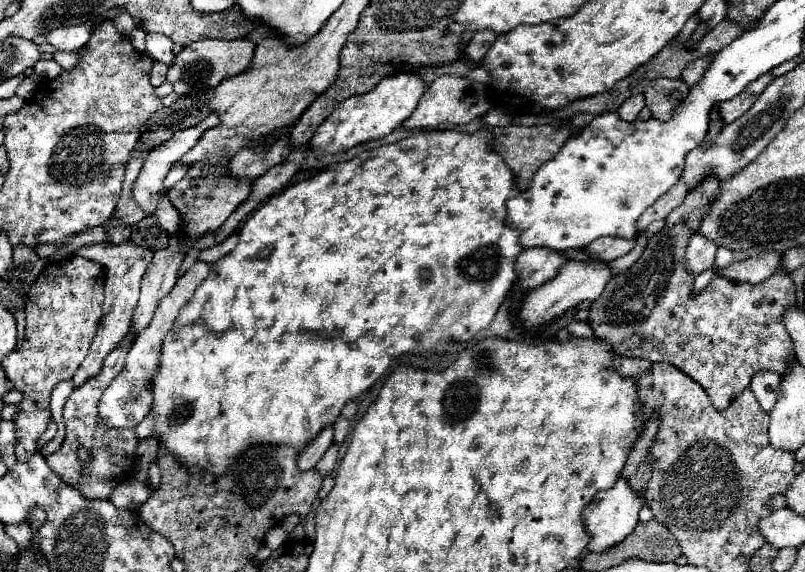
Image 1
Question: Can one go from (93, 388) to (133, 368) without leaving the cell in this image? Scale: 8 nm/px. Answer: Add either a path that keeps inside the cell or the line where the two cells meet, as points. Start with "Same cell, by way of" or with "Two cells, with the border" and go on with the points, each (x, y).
Two cells, with the border (132, 340), (132, 346), (126, 355), (124, 368), (110, 385), (106, 387), (104, 393), (102, 393), (97, 410), (100, 421), (106, 427), (134, 430)

